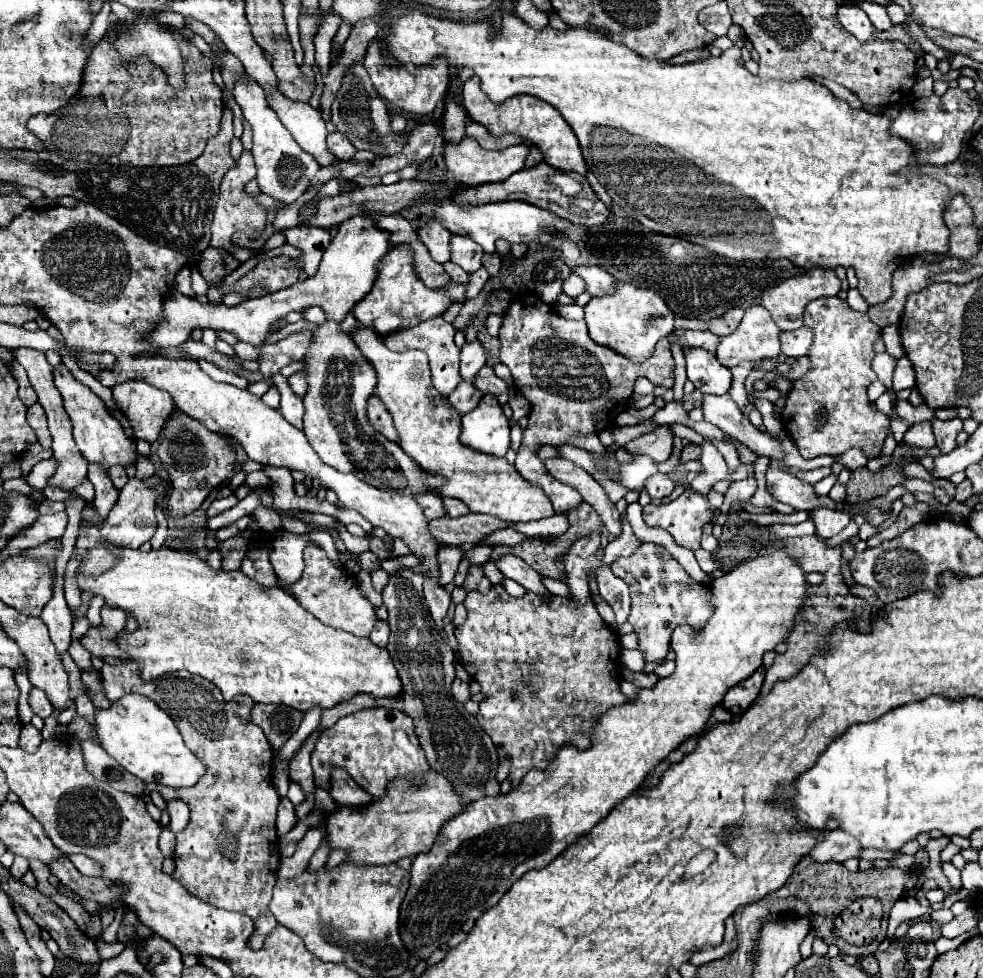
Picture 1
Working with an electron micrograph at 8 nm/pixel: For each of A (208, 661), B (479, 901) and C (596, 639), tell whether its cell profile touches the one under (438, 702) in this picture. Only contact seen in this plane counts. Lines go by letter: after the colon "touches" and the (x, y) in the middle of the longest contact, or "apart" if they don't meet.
A: touches (369, 693)
B: touches (482, 797)
C: touches (489, 737)

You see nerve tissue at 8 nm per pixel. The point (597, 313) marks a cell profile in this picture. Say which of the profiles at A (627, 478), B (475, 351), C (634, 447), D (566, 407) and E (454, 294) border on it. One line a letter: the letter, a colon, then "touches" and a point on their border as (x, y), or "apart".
A: apart
B: apart
C: apart
D: touches (619, 352)
E: apart

